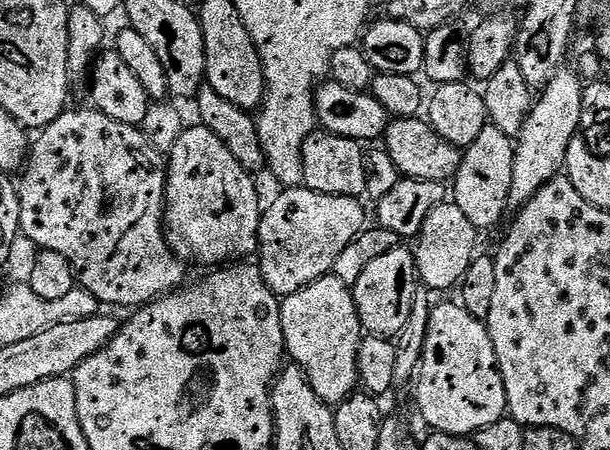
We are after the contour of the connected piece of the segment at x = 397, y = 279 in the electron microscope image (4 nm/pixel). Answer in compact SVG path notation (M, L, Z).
M399 245L383 253L383 257L371 261L371 265L367 265L363 273L359 273L359 281L351 285L362 328L369 335L396 337L411 317L412 302L415 301L415 293L419 286L419 276L416 254L405 247L408 246Z

